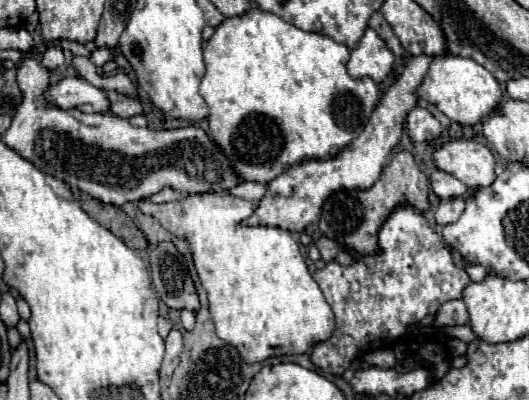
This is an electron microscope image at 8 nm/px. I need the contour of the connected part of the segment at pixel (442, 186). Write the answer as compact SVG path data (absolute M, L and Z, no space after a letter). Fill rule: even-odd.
M443 170L431 172L431 188L441 200L463 198L469 192L469 188L463 182L459 182L455 176L451 176L449 172L443 172Z

